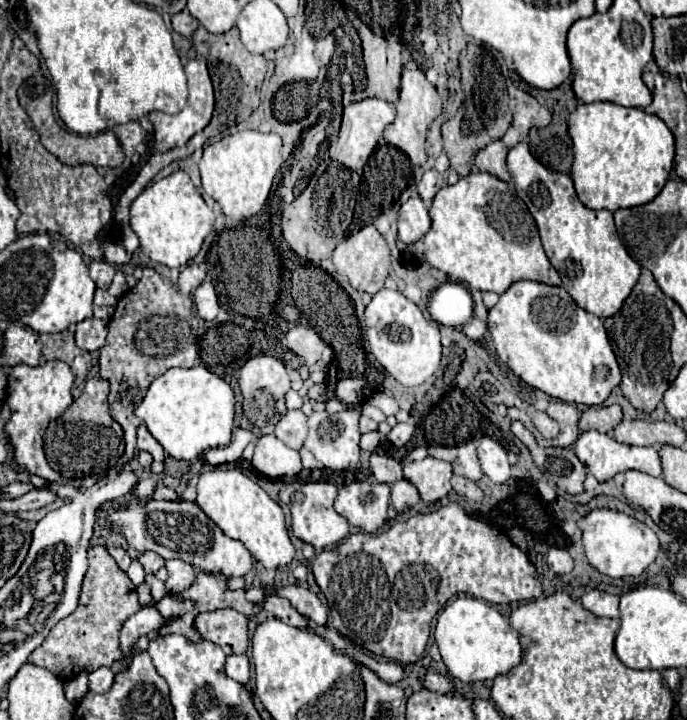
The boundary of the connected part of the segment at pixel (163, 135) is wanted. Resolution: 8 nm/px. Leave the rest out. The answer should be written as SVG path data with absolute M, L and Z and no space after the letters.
M194 58L186 64L186 84L190 86L190 98L184 110L178 114L166 114L166 112L150 112L148 118L154 124L154 140L156 140L156 150L168 152L176 146L184 146L194 134L204 130L212 118L214 112L214 90L212 90L212 80L208 76L208 68L204 58Z

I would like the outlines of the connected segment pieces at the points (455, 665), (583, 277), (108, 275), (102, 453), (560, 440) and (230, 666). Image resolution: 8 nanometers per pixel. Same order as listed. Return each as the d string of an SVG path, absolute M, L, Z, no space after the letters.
M456 598L450 602L438 616L434 636L448 674L468 684L476 680L494 680L522 662L520 634L496 608L476 598Z
M526 142L516 144L508 152L508 170L518 196L524 200L538 224L542 246L550 264L562 278L562 288L566 288L574 302L586 312L592 312L598 318L614 316L638 282L640 264L630 258L620 242L612 212L586 208L574 192L572 178L544 168L528 152Z
M94 260L90 264L90 278L96 282L98 288L102 290L108 290L110 284L112 284L112 276L114 276L116 268L108 262L102 262L102 260Z
M102 378L86 380L84 392L60 416L60 424L56 418L46 432L44 452L48 464L66 480L104 476L124 454L124 432L108 412L108 386L110 384Z
M554 400L554 402L550 402L546 414L560 424L560 436L556 438L556 444L558 446L570 446L580 434L580 430L578 430L580 410L574 404Z
M232 654L232 656L228 656L226 658L226 674L232 680L240 682L240 684L248 684L248 680L250 680L250 662L248 662L248 656L246 654L242 654L242 656Z

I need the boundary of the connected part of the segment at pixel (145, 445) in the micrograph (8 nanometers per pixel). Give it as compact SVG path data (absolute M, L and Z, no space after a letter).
M144 424L138 428L138 450L150 452L156 462L162 462L162 460L164 460L164 450L162 450L162 446L152 438L152 434L148 432L148 428L146 428Z

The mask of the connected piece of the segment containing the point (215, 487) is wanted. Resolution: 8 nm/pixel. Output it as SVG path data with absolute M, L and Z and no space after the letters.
M216 468L200 476L196 490L198 490L196 504L202 508L202 512L228 538L240 540L264 568L280 568L292 562L296 548L290 542L284 512L254 480L250 480L236 468L234 470Z

